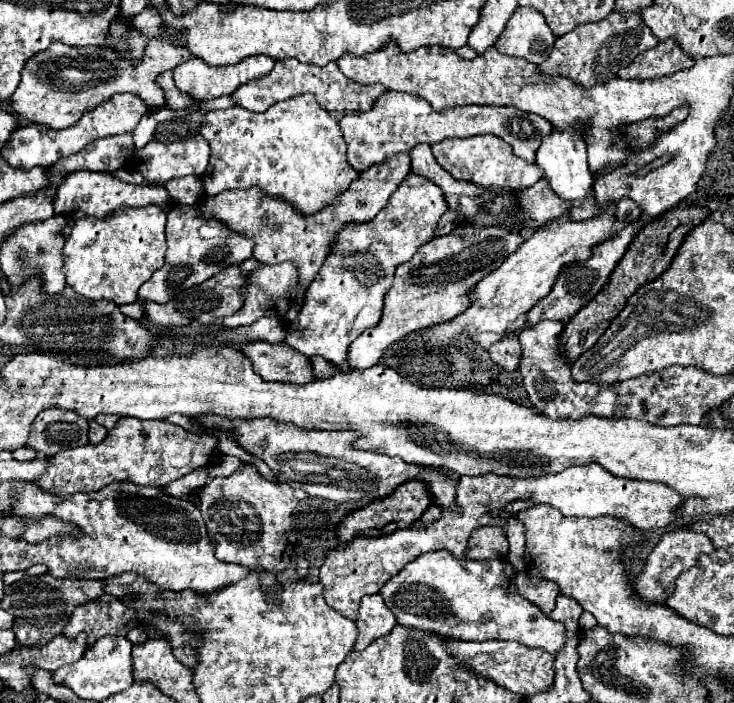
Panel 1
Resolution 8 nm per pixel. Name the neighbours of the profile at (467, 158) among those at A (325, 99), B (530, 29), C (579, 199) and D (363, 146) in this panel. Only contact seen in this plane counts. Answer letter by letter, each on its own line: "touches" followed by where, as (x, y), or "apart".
A: apart
B: apart
C: touches (540, 169)
D: touches (492, 134)

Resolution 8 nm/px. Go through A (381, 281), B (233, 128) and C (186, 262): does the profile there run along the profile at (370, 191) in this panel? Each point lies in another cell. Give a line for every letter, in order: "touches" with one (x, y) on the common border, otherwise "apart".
A: touches (337, 237)
B: touches (285, 202)
C: touches (228, 227)

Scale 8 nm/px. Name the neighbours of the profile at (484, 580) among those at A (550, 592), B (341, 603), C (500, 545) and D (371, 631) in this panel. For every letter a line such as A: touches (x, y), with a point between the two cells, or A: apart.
A: touches (526, 597)
B: touches (418, 557)
C: touches (488, 558)
D: touches (388, 607)

